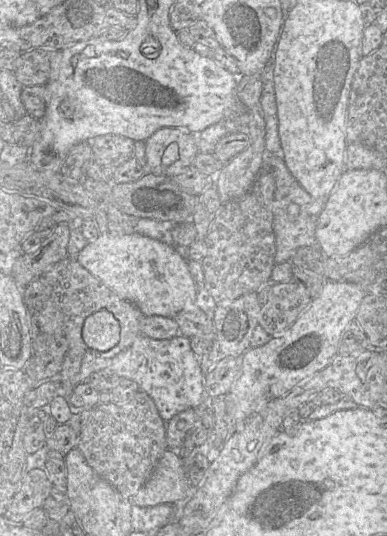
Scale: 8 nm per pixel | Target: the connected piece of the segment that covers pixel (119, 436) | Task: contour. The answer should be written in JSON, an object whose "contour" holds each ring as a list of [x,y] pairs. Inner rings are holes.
{"contour":[[[142,390],[124,405],[113,403],[98,404],[79,434],[77,448],[88,465],[106,482],[112,485],[122,496],[131,499],[148,481],[163,453],[168,449],[166,443],[166,422],[158,413],[150,396]]]}

